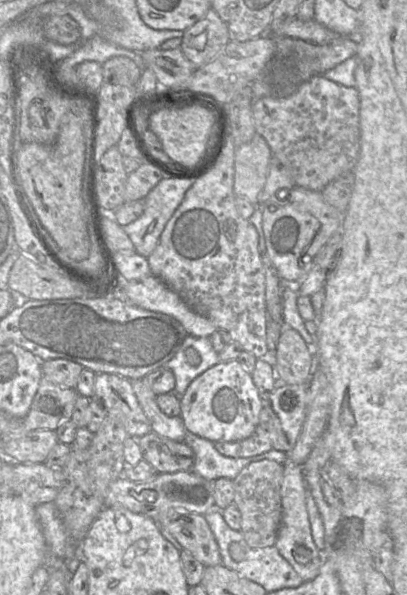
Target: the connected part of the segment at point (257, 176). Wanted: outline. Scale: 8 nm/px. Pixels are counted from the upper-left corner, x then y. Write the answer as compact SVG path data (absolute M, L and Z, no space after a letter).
M258 133L251 141L236 147L233 185L236 197L259 205L258 198L267 180L271 158L272 151L268 143Z

